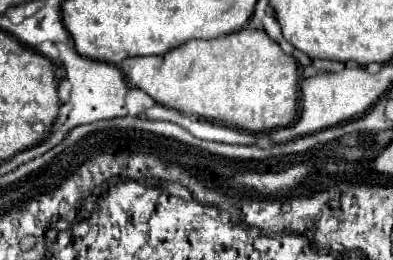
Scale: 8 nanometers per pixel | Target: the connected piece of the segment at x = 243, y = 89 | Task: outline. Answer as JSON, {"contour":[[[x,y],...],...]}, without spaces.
{"contour":[[[242,28],[214,40],[188,40],[162,58],[126,58],[120,70],[132,86],[144,90],[162,106],[254,134],[288,126],[296,116],[296,60],[284,54],[264,30]]]}

